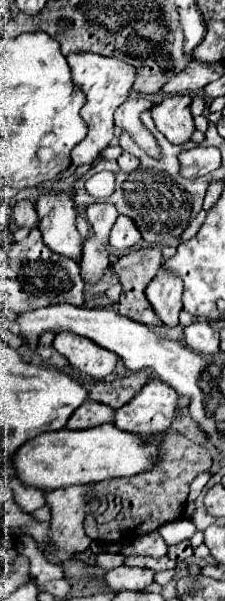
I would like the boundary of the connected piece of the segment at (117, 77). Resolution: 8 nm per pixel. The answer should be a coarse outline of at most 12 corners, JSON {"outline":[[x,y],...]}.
{"outline":[[71,53],[87,137],[71,151],[91,165],[113,139],[113,113],[135,69],[97,53]]}

